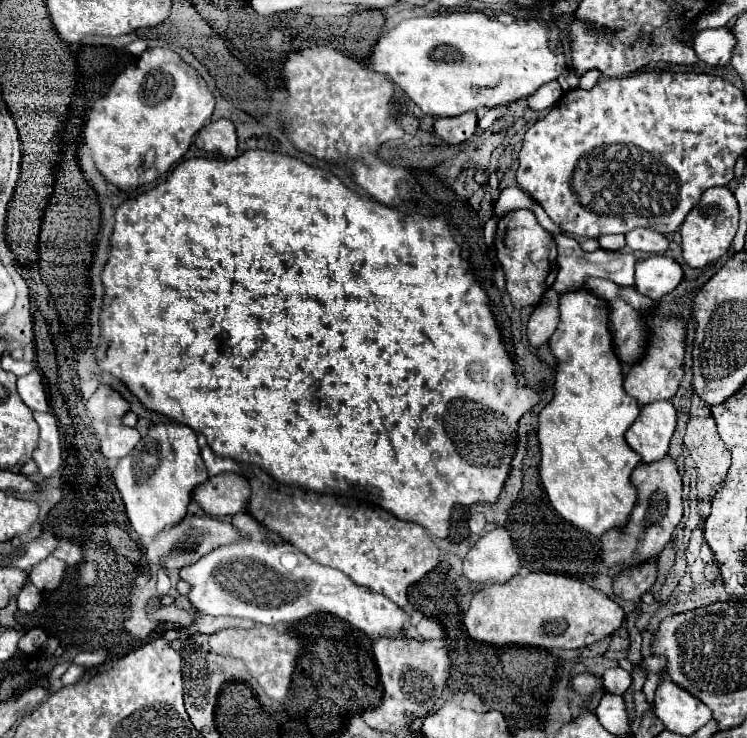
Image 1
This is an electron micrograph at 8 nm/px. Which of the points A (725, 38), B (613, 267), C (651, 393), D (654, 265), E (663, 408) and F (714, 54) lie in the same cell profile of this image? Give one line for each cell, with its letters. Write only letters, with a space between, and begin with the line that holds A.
A F
B
C
D
E

